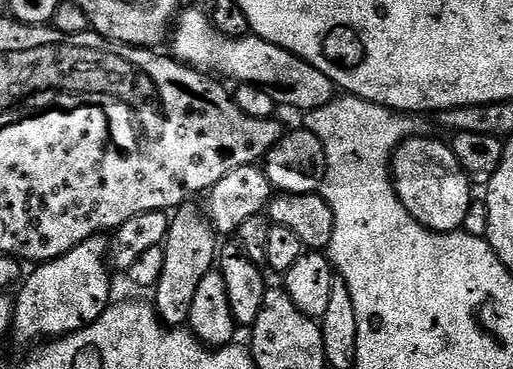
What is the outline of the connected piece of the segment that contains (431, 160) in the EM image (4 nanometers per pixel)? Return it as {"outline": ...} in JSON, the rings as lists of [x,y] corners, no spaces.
{"outline":[[[430,134],[412,136],[394,151],[392,161],[394,189],[404,210],[412,214],[415,222],[432,229],[433,232],[456,232],[463,227],[465,222],[465,215],[472,201],[472,195],[470,195],[472,185],[468,174],[460,166],[460,162],[456,162],[456,154],[450,149],[449,143],[445,139],[433,140],[432,136]]]}

